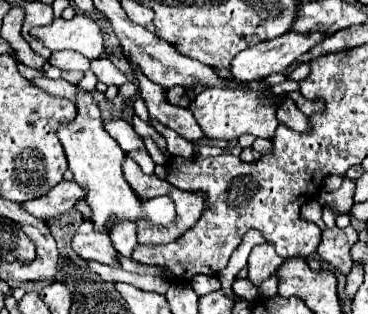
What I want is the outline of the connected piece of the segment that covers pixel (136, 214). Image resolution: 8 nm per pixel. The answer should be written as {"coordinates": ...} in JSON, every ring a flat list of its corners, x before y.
{"coordinates":[[78,90,76,100,76,118,72,124,60,128,60,142,66,150,68,166,74,174,74,182,86,190,86,204,90,206,90,220,94,224,96,232,112,232,114,226,122,222,140,222,146,220,150,226,170,226,176,220,176,208,170,196,156,196,150,200,142,200,132,186,126,182,122,174,122,162,124,162,124,150,118,146,118,142,104,130,104,124,100,120,100,110,96,102,90,98,88,92]]}

